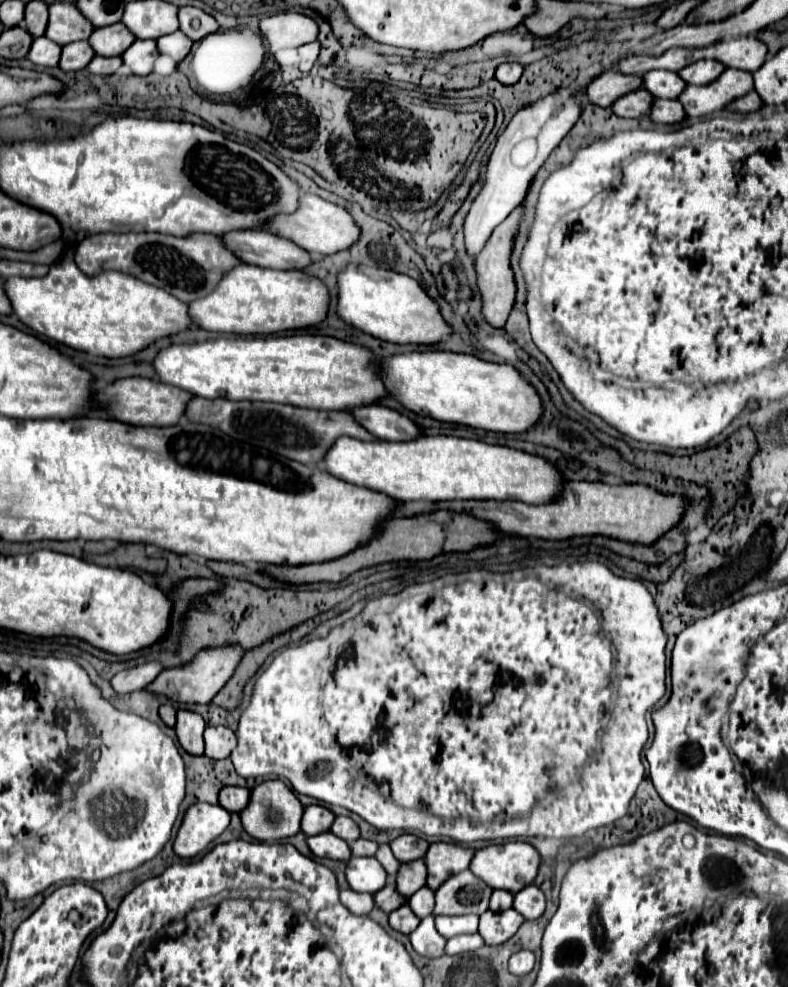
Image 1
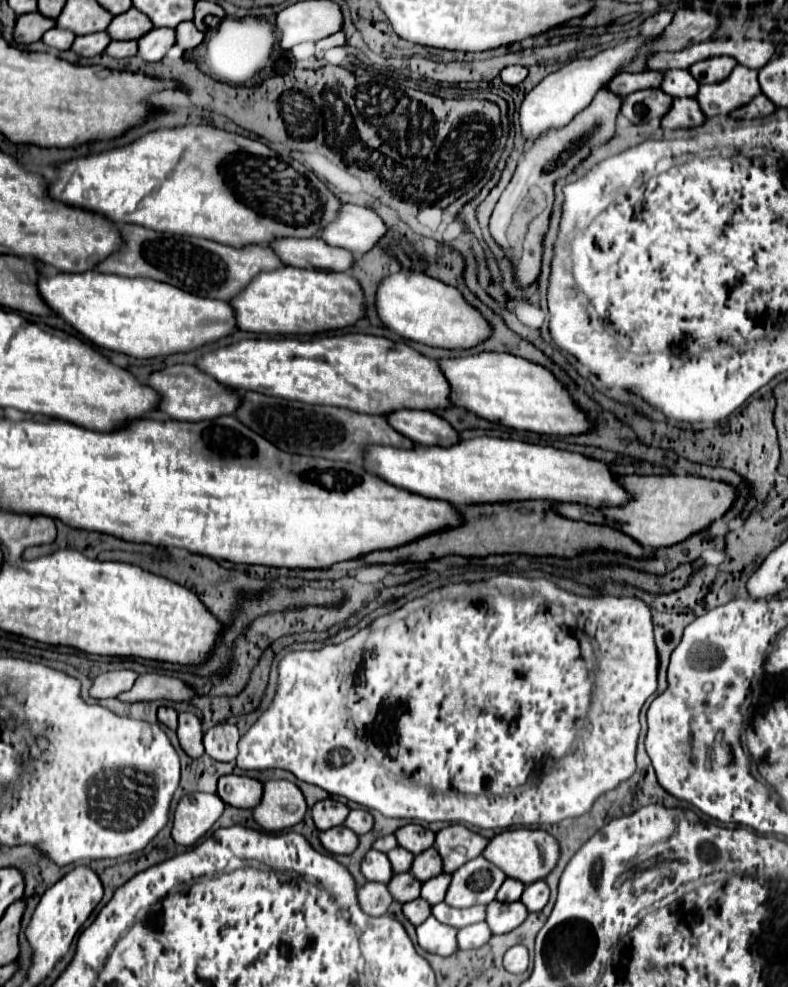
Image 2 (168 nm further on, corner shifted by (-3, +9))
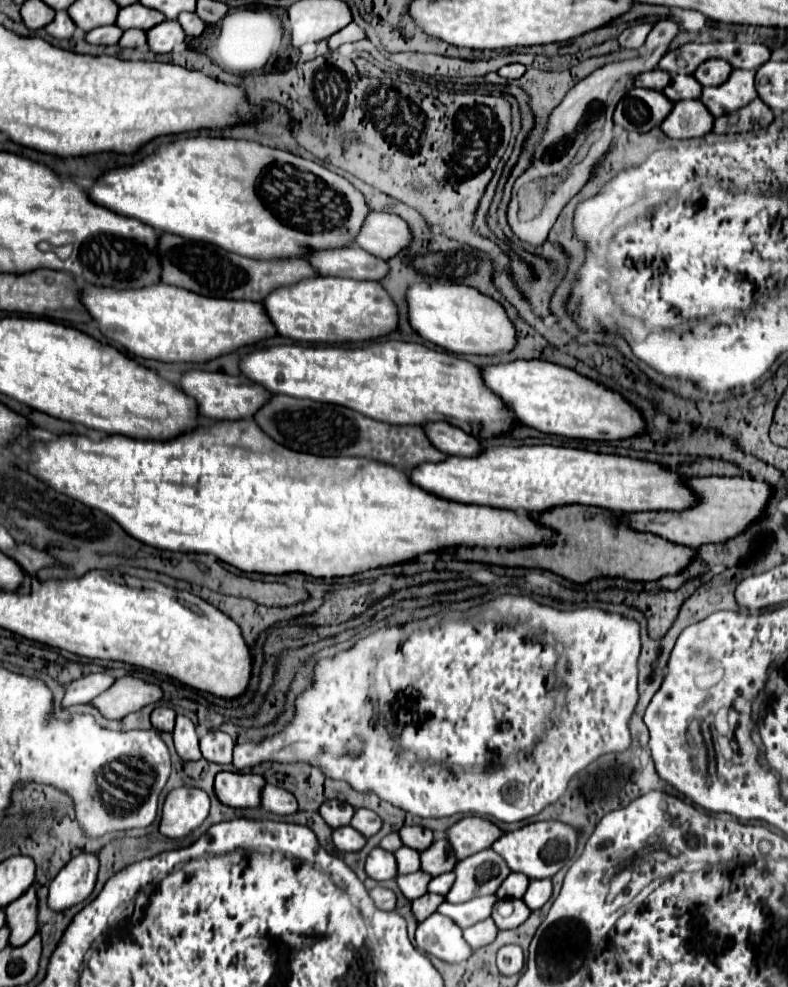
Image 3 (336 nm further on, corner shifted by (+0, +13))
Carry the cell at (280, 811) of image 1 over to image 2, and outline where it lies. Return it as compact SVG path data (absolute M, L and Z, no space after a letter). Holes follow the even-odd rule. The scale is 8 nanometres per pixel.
M272 779L264 783L262 801L252 809L252 817L266 831L282 831L300 823L306 811L306 799L294 783Z

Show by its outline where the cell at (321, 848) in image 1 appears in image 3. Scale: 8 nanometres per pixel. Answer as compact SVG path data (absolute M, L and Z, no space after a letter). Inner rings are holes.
M347 825L347 827L339 827L333 831L333 843L339 851L361 851L367 839Z

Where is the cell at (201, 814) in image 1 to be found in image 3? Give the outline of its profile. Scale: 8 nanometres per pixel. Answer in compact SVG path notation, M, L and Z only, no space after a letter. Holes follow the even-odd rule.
M195 787L173 789L165 803L159 823L159 831L165 837L177 839L197 829L209 815L209 795Z

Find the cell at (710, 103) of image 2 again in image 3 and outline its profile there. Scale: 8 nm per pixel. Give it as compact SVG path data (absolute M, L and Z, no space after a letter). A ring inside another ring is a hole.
M735 69L727 83L719 87L705 87L701 101L707 105L707 109L713 113L713 117L721 117L727 113L733 113L735 109L741 109L743 105L751 103L757 97L755 91L755 71Z

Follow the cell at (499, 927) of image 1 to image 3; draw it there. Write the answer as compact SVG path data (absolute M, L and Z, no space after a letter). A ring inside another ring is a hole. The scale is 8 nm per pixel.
M505 899L497 901L493 909L493 921L499 929L515 929L527 921L531 909L521 899Z

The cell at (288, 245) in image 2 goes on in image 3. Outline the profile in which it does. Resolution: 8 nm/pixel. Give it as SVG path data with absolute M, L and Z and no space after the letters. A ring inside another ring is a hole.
M357 245L335 251L313 251L307 261L321 275L339 275L361 281L381 281L389 273L387 261L363 251Z

